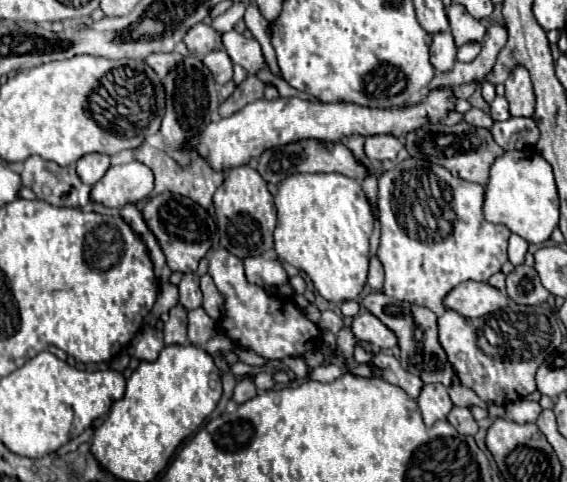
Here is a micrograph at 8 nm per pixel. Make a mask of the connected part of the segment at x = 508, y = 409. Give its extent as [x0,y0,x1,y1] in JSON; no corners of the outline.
[505,400,541,424]

